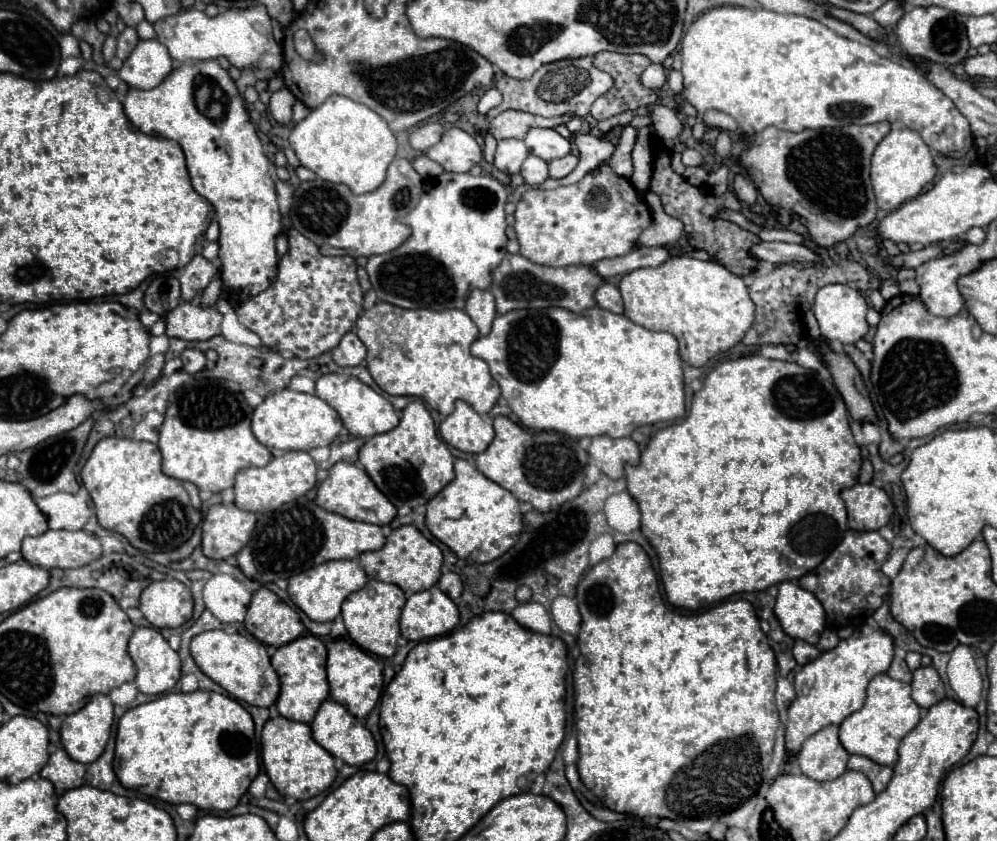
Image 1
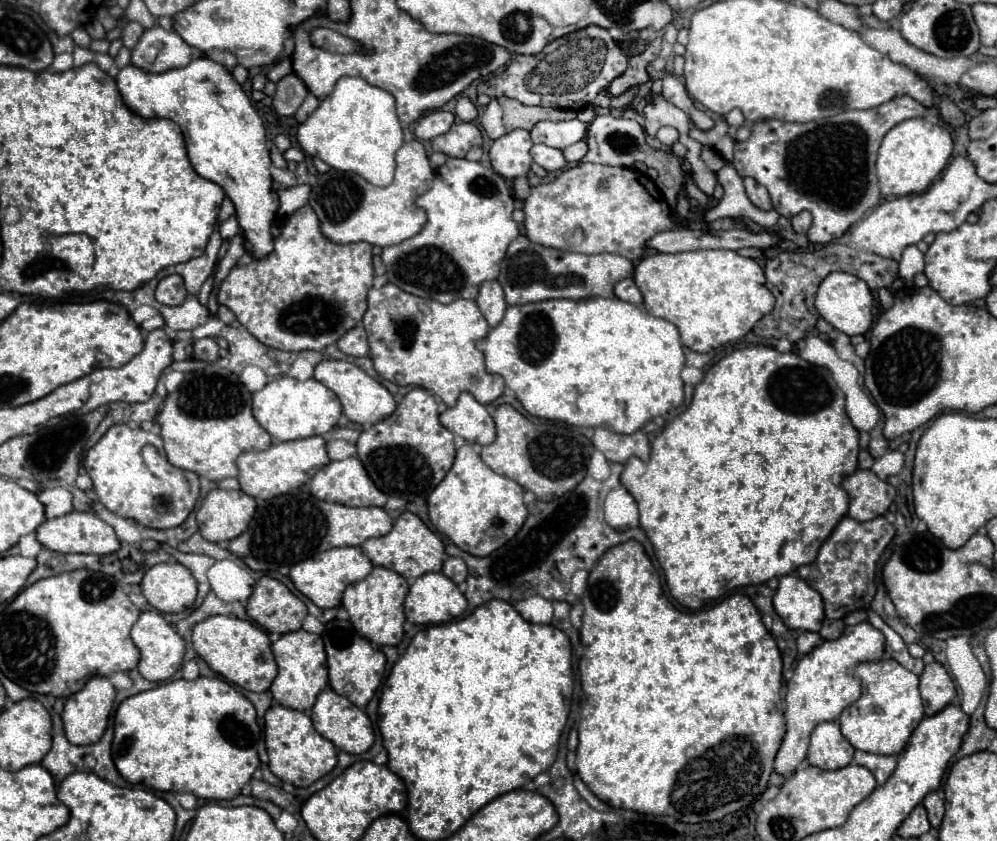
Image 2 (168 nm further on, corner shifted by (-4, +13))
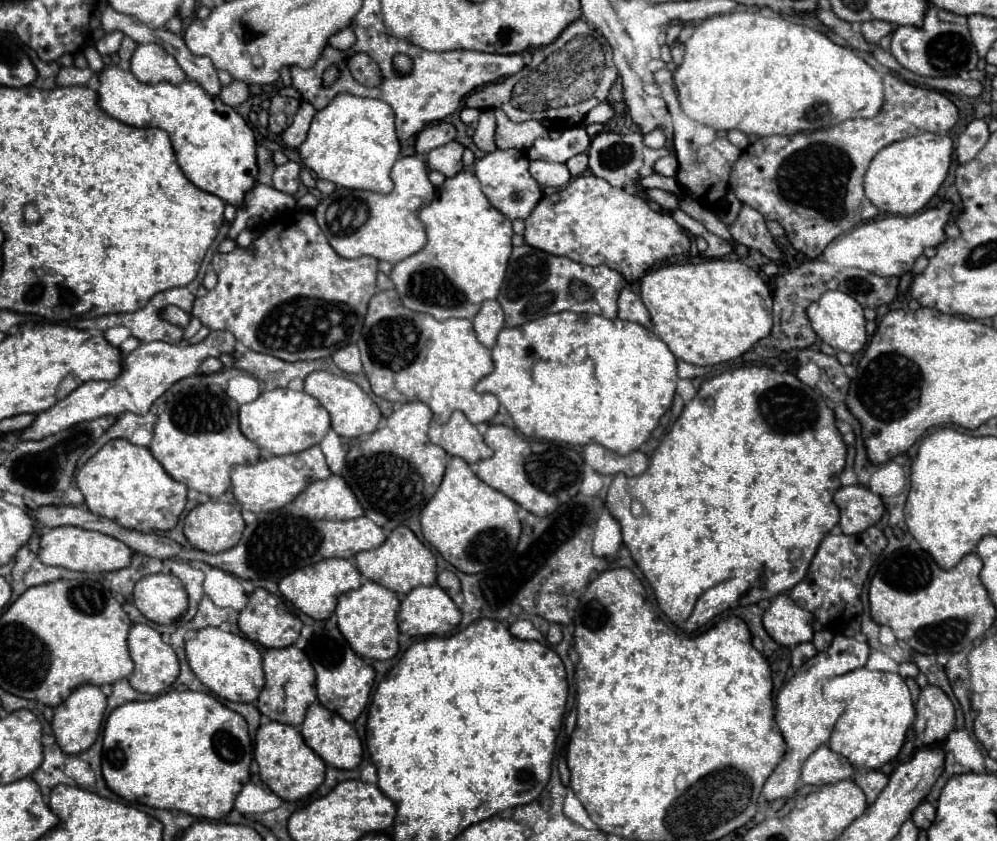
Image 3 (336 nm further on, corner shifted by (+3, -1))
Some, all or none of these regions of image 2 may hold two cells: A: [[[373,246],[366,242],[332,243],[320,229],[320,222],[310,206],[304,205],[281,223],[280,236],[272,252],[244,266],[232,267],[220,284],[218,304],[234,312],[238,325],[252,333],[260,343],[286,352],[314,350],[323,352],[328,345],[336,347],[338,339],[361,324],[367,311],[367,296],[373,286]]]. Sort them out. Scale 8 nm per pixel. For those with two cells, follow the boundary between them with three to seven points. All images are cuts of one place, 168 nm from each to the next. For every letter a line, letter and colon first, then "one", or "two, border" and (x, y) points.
A: one

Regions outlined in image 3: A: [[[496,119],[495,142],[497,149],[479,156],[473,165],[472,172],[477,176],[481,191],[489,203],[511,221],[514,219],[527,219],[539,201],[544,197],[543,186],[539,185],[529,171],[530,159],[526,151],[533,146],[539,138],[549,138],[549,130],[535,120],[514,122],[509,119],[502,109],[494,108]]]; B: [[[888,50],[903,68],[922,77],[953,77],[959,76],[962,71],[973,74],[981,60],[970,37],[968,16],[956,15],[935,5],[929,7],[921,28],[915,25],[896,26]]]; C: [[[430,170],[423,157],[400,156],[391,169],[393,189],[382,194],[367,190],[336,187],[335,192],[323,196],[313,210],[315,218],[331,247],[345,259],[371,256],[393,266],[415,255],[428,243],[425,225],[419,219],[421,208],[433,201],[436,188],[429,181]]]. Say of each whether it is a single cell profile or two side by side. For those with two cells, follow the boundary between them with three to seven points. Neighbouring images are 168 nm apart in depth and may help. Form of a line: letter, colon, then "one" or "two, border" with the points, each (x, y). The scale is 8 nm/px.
A: two, border (497, 148), (512, 147), (525, 152)
B: one
C: one

